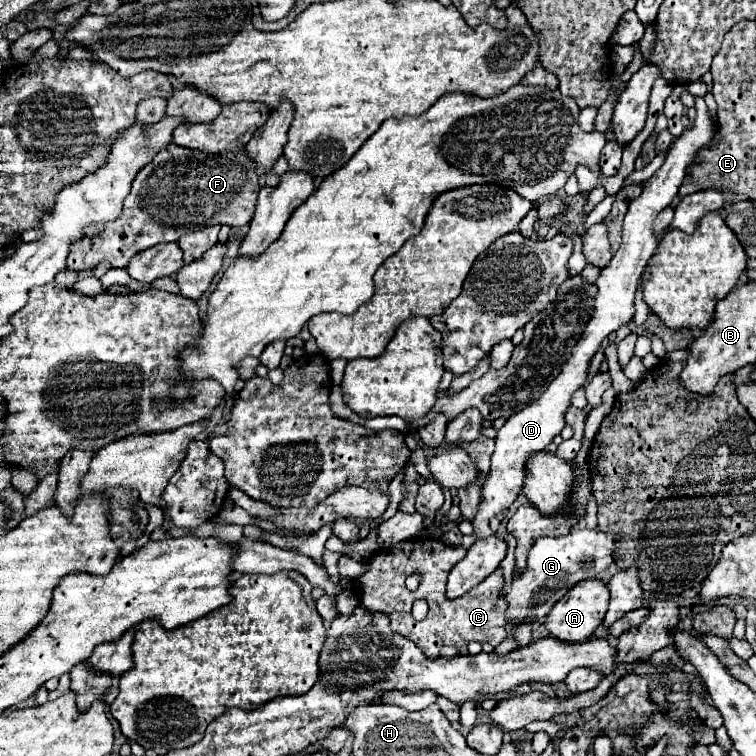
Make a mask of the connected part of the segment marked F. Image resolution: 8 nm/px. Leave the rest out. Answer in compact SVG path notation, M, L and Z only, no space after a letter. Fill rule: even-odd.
M170 144L134 178L132 190L124 200L124 214L116 222L108 222L104 234L74 242L68 268L92 272L102 260L108 260L112 268L126 268L134 254L162 242L178 242L180 236L204 226L228 224L232 228L244 228L254 216L258 192L256 164L244 150L196 160L194 150Z

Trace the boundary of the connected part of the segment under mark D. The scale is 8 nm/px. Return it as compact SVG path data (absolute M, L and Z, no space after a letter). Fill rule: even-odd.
M695 97L694 108L696 109L694 124L688 130L684 130L682 136L674 138L662 168L648 182L644 182L642 194L634 202L630 202L630 206L628 206L628 212L624 216L624 228L622 228L622 244L620 244L618 252L614 254L610 266L604 268L604 272L596 280L598 292L596 292L596 298L594 298L594 304L592 304L592 312L590 312L592 316L586 324L586 330L584 330L582 338L574 346L574 352L572 352L570 360L564 364L562 372L550 382L546 392L542 392L524 410L510 416L506 420L506 424L498 430L498 434L494 438L496 450L492 454L492 468L490 468L490 474L488 474L488 478L484 482L484 488L482 488L484 500L480 502L478 514L472 520L474 532L478 534L478 538L486 538L486 536L494 534L488 526L488 520L496 514L502 514L518 498L518 494L522 490L522 484L524 484L524 478L526 478L526 464L528 464L530 456L534 452L546 450L546 446L554 440L554 436L558 436L562 432L562 428L566 426L564 414L572 406L570 398L572 398L574 392L578 392L578 388L584 386L588 370L590 370L590 362L592 362L594 354L598 352L598 348L602 346L602 342L612 332L616 332L620 326L624 326L632 320L638 280L640 280L650 256L656 252L656 246L658 246L658 240L652 234L652 222L666 206L670 206L670 202L678 194L678 188L680 188L680 184L686 176L686 170L688 170L690 162L696 158L696 154L702 146L708 146L712 142L714 132L716 132L714 120L708 116L708 108L706 108L703 97Z

